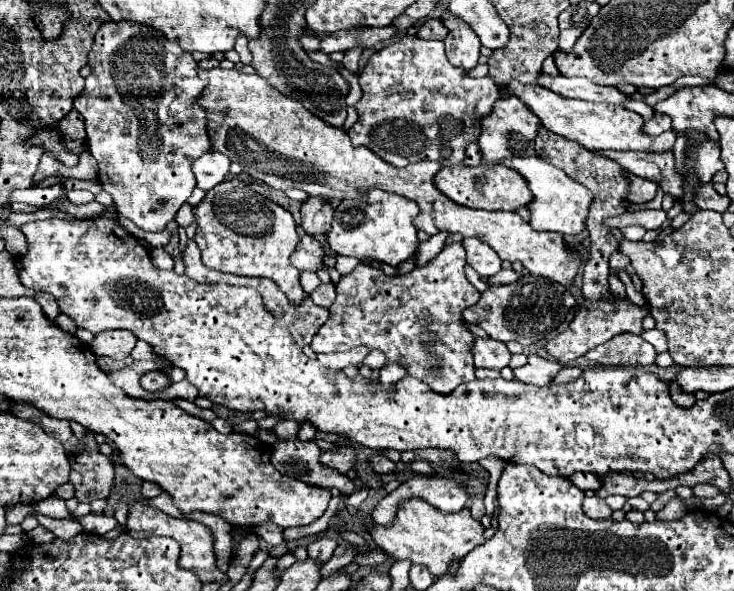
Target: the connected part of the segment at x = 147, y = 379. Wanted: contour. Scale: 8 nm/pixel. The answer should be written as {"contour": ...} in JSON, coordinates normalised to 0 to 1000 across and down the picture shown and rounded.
{"contour":[[[214,628],[198,631],[198,635],[192,638],[192,655],[200,658],[200,662],[219,662],[219,658],[225,658],[228,651],[230,651],[228,638],[225,638],[222,631],[214,631]]]}

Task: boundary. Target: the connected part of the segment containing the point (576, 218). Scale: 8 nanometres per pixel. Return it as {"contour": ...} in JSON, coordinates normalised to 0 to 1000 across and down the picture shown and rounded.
{"contour":[[[732,262],[683,269],[683,279],[702,286],[718,306],[718,313],[726,327],[726,340],[718,347],[718,354],[723,357],[721,381],[729,391],[756,391],[764,398],[786,398],[797,387],[797,367],[802,364],[802,347],[808,337],[808,330],[800,316],[781,310],[781,303],[775,303],[775,296],[767,286],[759,286],[756,279],[740,272]]]}

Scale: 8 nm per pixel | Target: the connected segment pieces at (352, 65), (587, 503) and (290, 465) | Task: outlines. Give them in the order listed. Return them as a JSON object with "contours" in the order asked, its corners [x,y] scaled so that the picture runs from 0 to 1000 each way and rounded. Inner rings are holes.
{"contours":[[[[484,80],[484,83],[475,83],[470,86],[470,96],[467,96],[467,110],[484,127],[486,124],[486,107],[489,107],[489,96],[495,90],[495,80]]],[[[800,838],[794,844],[794,865],[797,871],[808,875],[808,878],[830,878],[832,875],[832,861],[824,851],[824,844],[813,841],[813,838]]],[[[407,743],[377,746],[372,753],[369,783],[377,797],[383,797],[383,804],[407,810],[429,824],[456,824],[470,838],[481,834],[484,827],[481,814],[454,794],[437,790],[435,770],[437,770],[437,760],[426,746],[421,750],[413,750]]]]}

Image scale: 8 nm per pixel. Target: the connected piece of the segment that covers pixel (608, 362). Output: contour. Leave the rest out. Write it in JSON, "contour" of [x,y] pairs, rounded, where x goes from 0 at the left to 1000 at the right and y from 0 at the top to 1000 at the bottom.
{"contour":[[[841,567],[830,580],[822,580],[802,594],[800,607],[816,621],[873,621],[890,618],[892,591],[887,580],[868,567]]]}

